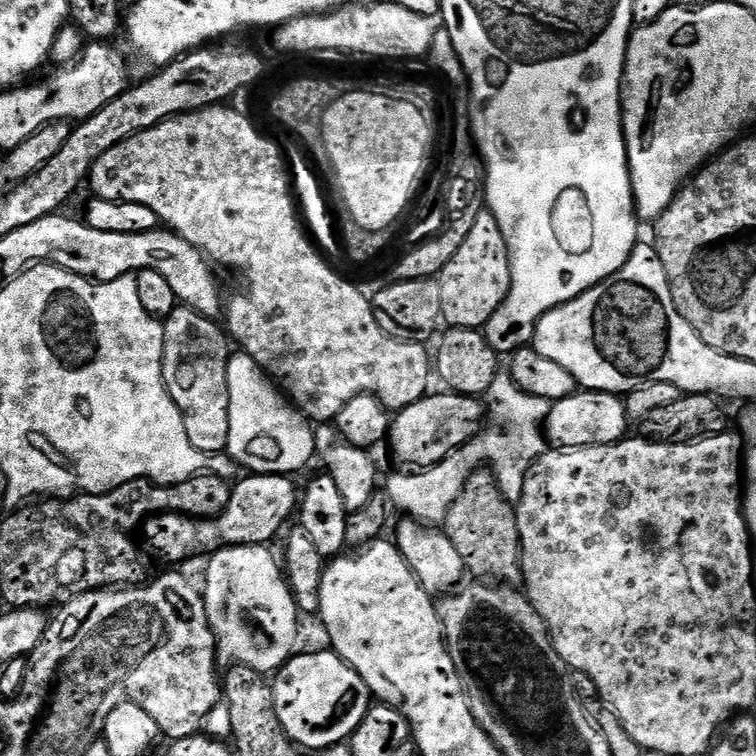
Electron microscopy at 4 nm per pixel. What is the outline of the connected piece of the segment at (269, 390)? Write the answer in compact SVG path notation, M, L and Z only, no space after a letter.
M245 352L228 358L230 434L227 455L241 469L269 478L279 472L300 472L317 455L316 433L303 412L288 399L271 376Z

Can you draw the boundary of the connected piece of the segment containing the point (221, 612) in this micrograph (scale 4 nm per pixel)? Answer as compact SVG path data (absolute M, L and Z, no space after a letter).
M229 544L217 548L207 557L208 569L204 572L202 595L206 606L208 625L216 635L216 659L221 665L244 664L247 668L259 669L260 656L271 652L292 654L296 648L296 616L298 609L292 596L292 589L282 571L281 561L263 544Z

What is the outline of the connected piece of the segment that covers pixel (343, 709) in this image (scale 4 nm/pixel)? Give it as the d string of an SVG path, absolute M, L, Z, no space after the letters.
M331 650L302 652L289 655L285 659L288 661L281 666L276 681L274 679L271 681L272 705L278 714L278 722L284 733L292 739L293 744L301 749L317 748L317 750L323 750L332 748L335 744L343 744L351 738L354 730L358 730L358 722L362 722L362 718L366 718L368 713L370 693L366 682L362 682L358 673L341 656L337 656Z

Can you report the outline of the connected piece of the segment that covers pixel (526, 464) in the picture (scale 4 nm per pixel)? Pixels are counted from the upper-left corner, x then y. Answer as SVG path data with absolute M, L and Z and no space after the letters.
M510 378L497 379L494 385L495 396L496 420L504 427L504 432L485 431L479 438L463 444L458 451L452 452L434 466L405 471L405 476L390 477L387 499L392 499L411 519L440 522L455 502L457 494L464 489L465 481L473 472L487 466L505 498L513 502L520 500L528 471L533 462L546 451L546 433L543 426L553 401L526 394Z

